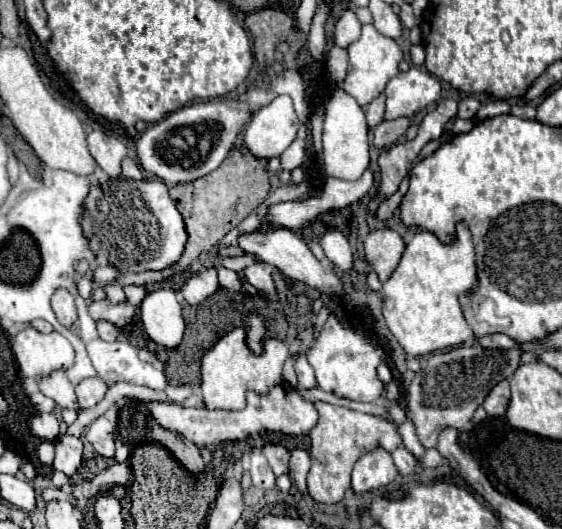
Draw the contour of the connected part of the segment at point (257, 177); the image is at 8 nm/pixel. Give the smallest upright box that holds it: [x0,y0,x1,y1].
[116,148,270,286]

